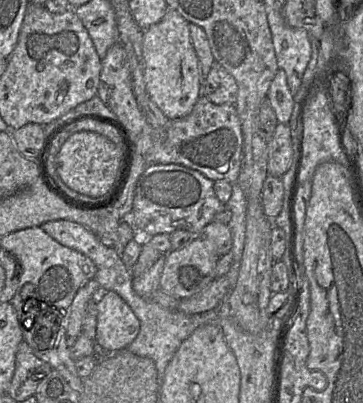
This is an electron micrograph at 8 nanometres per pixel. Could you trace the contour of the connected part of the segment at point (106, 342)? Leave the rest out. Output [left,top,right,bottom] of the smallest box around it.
[95,291,140,353]

